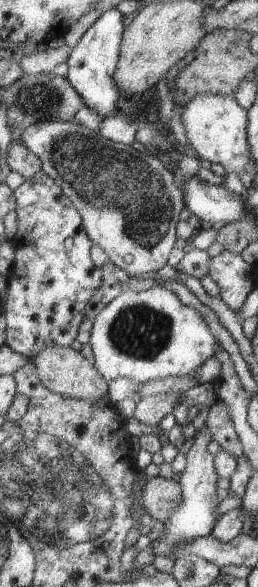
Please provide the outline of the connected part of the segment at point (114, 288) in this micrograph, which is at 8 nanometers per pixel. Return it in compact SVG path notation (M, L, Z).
M93 245L91 257L96 268L100 269L100 273L104 275L102 277L104 283L95 290L92 299L88 301L88 305L84 309L84 317L94 320L96 315L124 290L140 292L156 285L155 280L136 279L136 277L131 277L126 271L116 267L114 263L109 261L104 249L98 245Z

